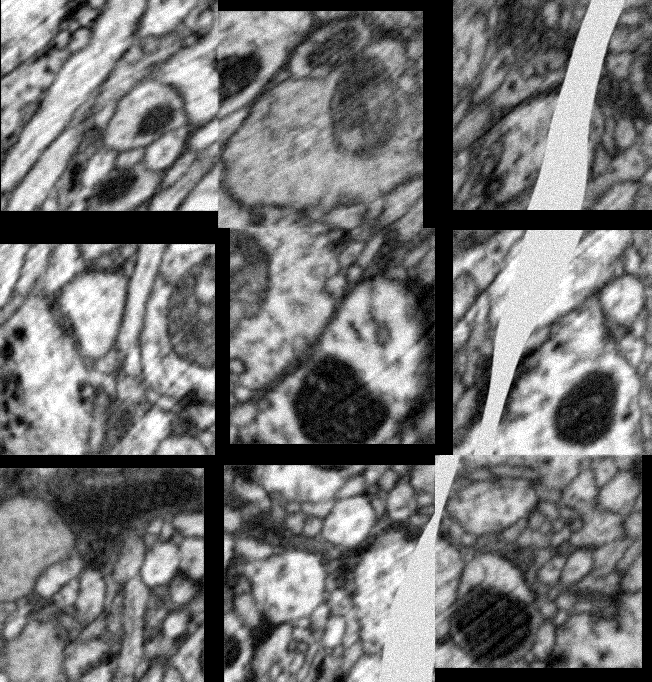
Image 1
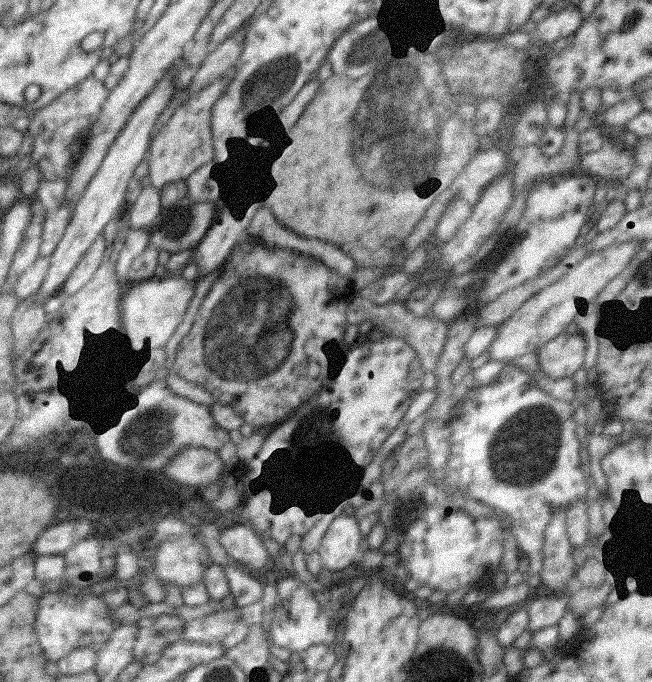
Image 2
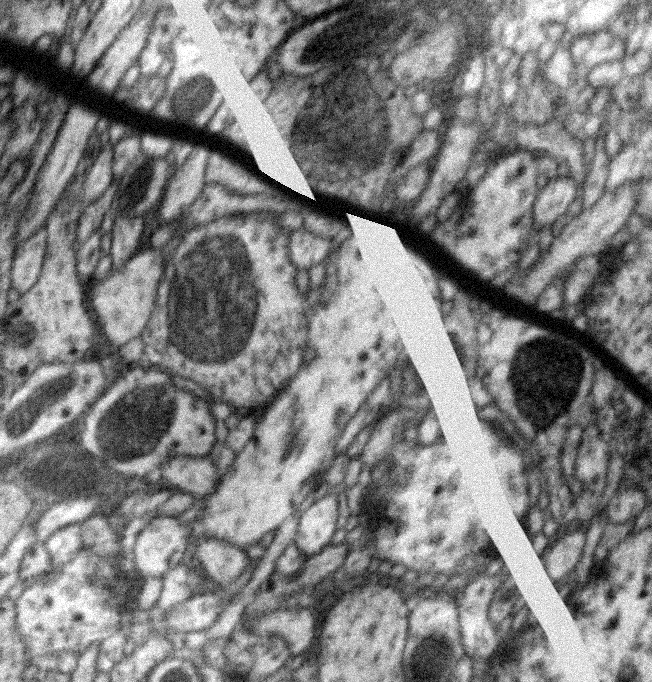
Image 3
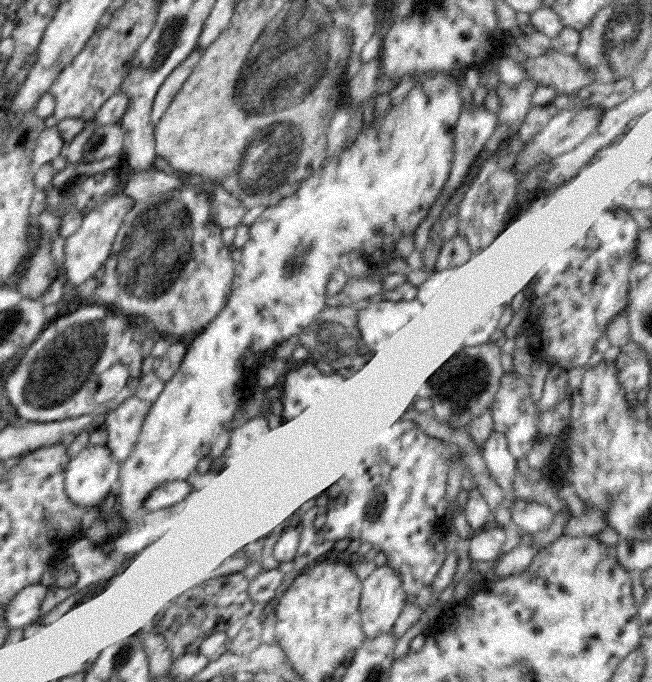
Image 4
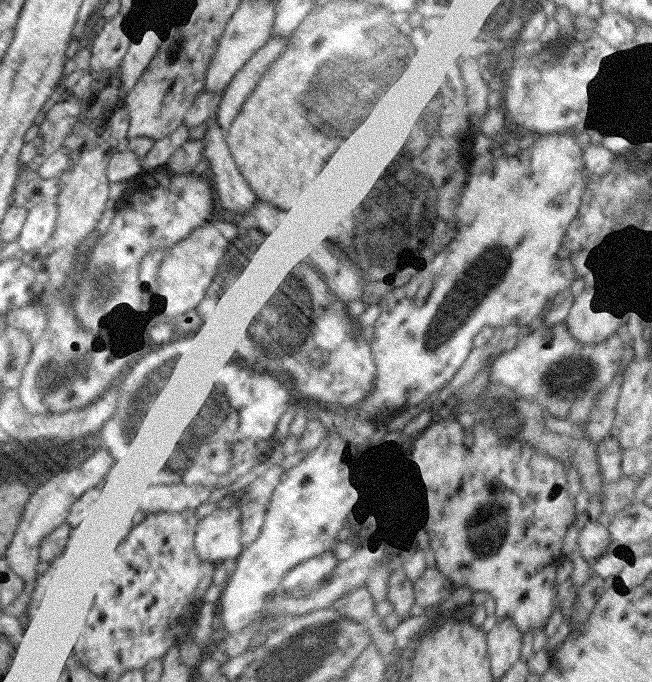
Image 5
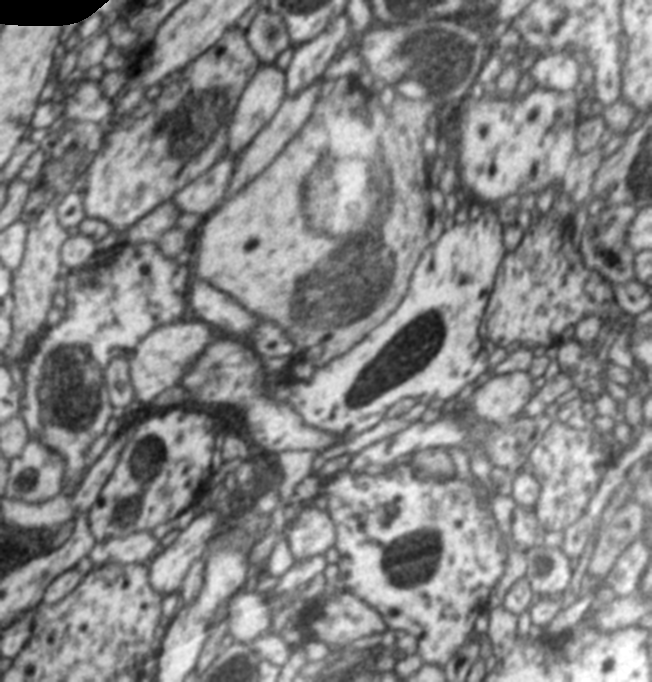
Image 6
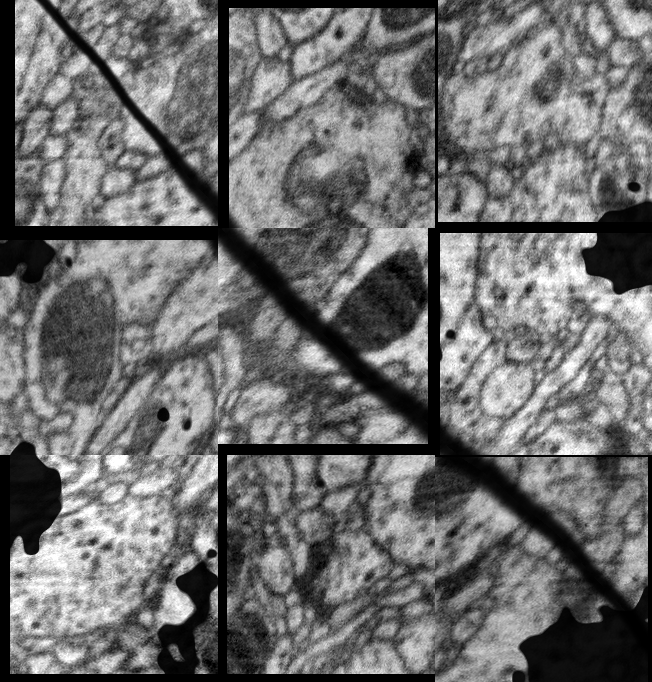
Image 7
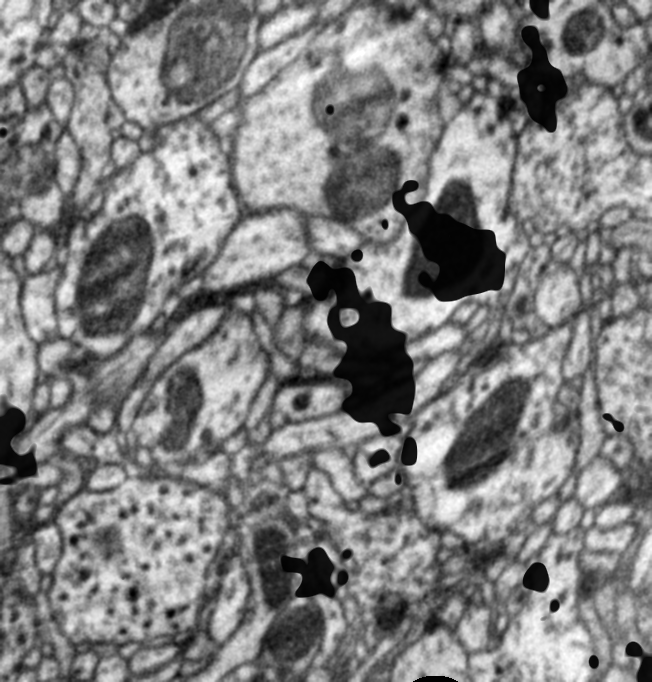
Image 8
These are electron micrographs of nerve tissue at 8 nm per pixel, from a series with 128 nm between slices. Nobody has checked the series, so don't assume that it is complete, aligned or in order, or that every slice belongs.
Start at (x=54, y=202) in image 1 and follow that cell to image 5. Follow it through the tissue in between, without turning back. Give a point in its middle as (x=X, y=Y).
(x=42, y=217)

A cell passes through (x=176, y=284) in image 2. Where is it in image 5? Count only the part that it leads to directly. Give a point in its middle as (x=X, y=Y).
(x=185, y=275)

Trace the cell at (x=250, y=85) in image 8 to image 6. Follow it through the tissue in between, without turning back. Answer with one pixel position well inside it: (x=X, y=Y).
(x=202, y=197)

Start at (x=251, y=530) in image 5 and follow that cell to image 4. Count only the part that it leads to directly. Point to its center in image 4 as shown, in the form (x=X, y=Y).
(x=125, y=422)

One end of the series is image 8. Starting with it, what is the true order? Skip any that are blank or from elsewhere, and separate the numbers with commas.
8, 7, 6, 5, 4, 3, 2, 1

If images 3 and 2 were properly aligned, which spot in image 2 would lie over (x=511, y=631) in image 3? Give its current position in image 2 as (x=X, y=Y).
(x=519, y=661)

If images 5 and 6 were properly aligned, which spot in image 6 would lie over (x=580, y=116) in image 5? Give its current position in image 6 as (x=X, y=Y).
(x=517, y=185)

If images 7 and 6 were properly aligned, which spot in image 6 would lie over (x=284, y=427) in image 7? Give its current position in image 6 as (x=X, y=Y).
(x=279, y=501)

